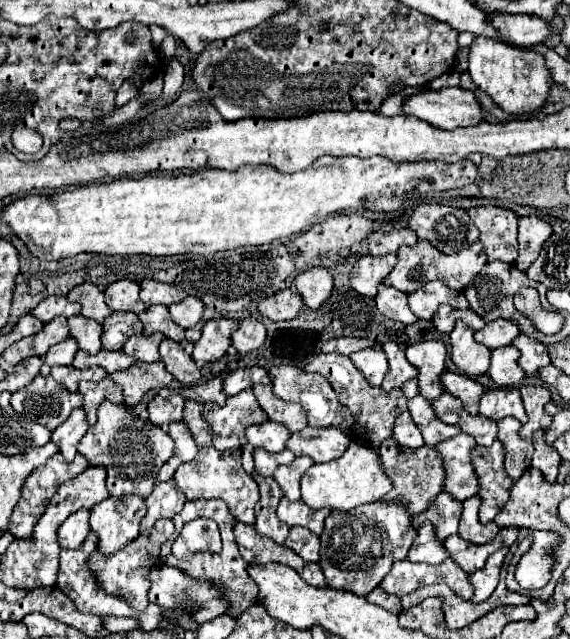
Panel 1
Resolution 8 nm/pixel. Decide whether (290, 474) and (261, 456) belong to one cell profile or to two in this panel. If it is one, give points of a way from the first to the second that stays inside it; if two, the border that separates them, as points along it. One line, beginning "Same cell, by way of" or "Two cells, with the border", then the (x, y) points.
Two cells, with the border (273, 476), (274, 471), (278, 467), (280, 467), (280, 465), (289, 465), (292, 461), (294, 461), (294, 459), (296, 459), (297, 456)

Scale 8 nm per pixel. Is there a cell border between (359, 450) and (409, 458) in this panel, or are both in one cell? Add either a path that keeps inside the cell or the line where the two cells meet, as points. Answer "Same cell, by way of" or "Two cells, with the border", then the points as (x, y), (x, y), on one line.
Two cells, with the border (377, 448), (377, 452), (380, 461), (382, 462), (384, 471), (386, 472), (387, 476), (391, 477), (393, 483), (392, 490), (383, 498), (383, 500)

